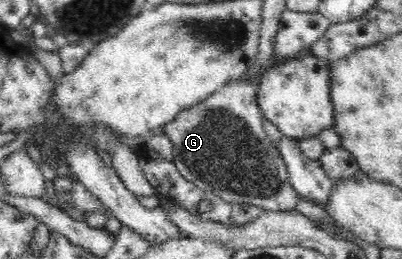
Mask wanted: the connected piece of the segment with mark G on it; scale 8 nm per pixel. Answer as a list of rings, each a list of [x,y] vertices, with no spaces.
[[[241,79],[234,80],[228,85],[211,94],[198,106],[182,110],[170,124],[166,124],[167,136],[173,143],[173,160],[177,170],[184,178],[201,190],[214,192],[225,202],[238,202],[239,204],[252,204],[260,206],[264,211],[290,212],[296,209],[298,193],[288,183],[288,174],[285,164],[275,150],[270,136],[262,127],[262,113],[257,103],[257,88],[253,83]]]

